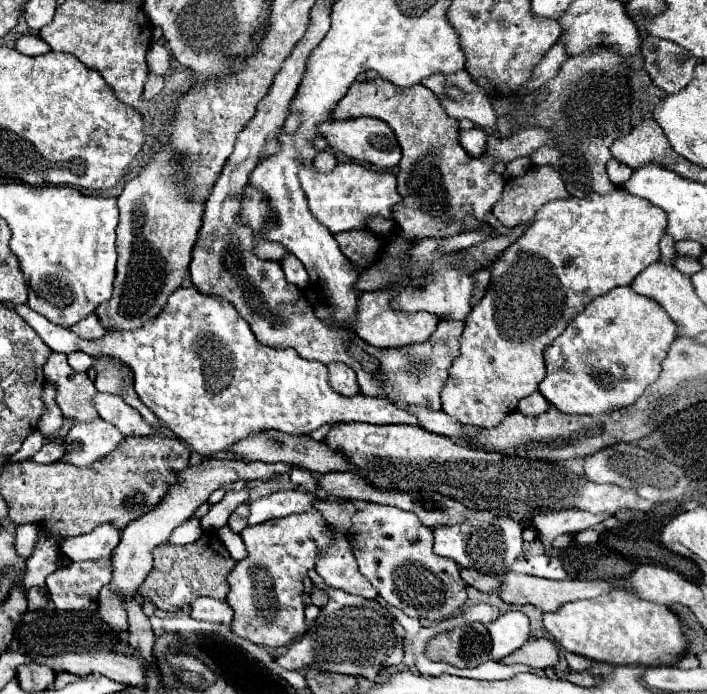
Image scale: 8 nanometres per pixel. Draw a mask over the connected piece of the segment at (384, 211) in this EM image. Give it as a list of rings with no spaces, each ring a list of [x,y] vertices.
[[[298,167],[298,177],[312,215],[334,235],[340,231],[362,231],[368,227],[372,217],[392,221],[392,207],[402,201],[402,195],[396,189],[396,177],[390,171],[378,173],[366,167],[334,167],[330,173],[320,173],[314,167]]]

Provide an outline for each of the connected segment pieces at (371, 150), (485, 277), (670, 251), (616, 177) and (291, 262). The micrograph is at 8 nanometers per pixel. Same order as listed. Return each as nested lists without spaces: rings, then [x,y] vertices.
[[[358,117],[358,119],[352,119],[352,121],[332,121],[330,125],[322,123],[320,133],[322,133],[322,137],[328,139],[328,143],[336,151],[342,151],[352,159],[372,163],[372,165],[376,165],[380,169],[392,169],[402,159],[400,145],[398,145],[396,135],[390,129],[390,125],[380,121],[380,119],[374,119],[374,117]]]
[[[478,271],[476,275],[474,275],[474,293],[472,293],[472,299],[470,299],[470,303],[472,305],[476,305],[482,297],[484,297],[484,291],[486,291],[486,285],[490,283],[490,271]]]
[[[666,233],[664,239],[660,241],[660,263],[664,265],[672,265],[672,259],[676,257],[676,249],[674,249],[674,239]]]
[[[610,159],[606,169],[608,169],[610,181],[612,181],[614,185],[622,185],[622,183],[626,183],[626,181],[632,177],[632,169],[626,167],[626,165],[622,165],[622,163],[618,163],[616,159]]]
[[[288,255],[282,263],[282,269],[284,269],[284,275],[288,279],[288,283],[300,287],[300,289],[306,289],[308,287],[308,273],[304,269],[304,265],[294,257],[294,255]]]

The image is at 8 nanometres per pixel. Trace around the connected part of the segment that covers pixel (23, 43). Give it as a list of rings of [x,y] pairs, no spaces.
[[[22,35],[22,37],[18,37],[18,41],[16,41],[16,51],[34,57],[34,55],[44,55],[44,53],[48,53],[50,47],[48,47],[40,37]]]

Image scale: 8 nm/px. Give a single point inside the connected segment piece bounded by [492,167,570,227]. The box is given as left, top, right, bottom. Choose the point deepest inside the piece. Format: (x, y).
(522, 197)

